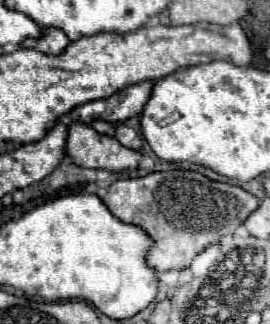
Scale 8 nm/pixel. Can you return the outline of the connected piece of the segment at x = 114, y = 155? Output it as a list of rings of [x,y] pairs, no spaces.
[[[82,124],[68,126],[66,154],[82,168],[104,168],[110,172],[138,168],[142,160],[140,150],[126,148],[116,138],[100,136],[92,126]]]

